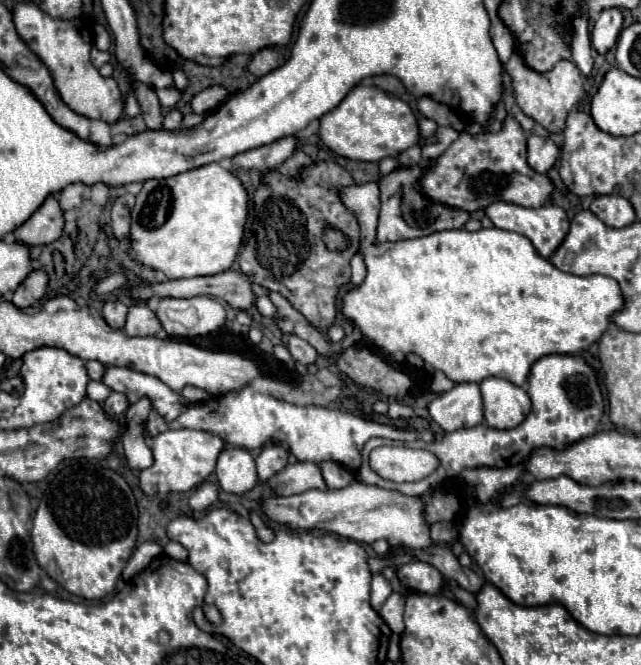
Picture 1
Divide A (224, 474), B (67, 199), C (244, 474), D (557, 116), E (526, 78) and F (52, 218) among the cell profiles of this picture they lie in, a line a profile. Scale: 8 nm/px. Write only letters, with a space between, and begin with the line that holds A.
A C
B
D E
F

